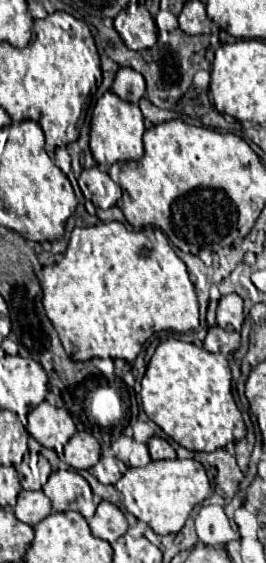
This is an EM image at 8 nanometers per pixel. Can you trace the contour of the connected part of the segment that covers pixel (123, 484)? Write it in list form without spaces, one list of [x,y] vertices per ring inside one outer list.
[[[193,459],[151,461],[145,467],[127,469],[127,473],[115,485],[121,493],[123,507],[137,519],[145,521],[157,535],[181,531],[185,519],[195,505],[203,503],[211,495],[211,485],[205,469]]]

